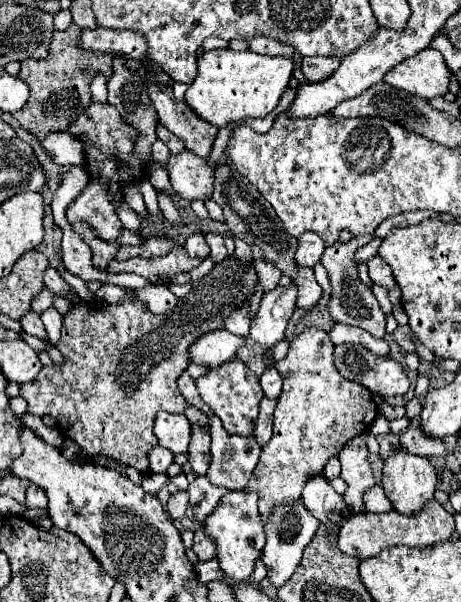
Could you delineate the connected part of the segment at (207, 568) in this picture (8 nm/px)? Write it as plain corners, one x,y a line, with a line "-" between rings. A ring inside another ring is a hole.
210,559
210,561
204,561
204,563
196,563
194,565
194,575
196,575
196,581
200,583
200,585
206,585
208,581
220,581
220,579
224,579
224,575
222,575
222,569
218,567
218,563
214,563
214,559

